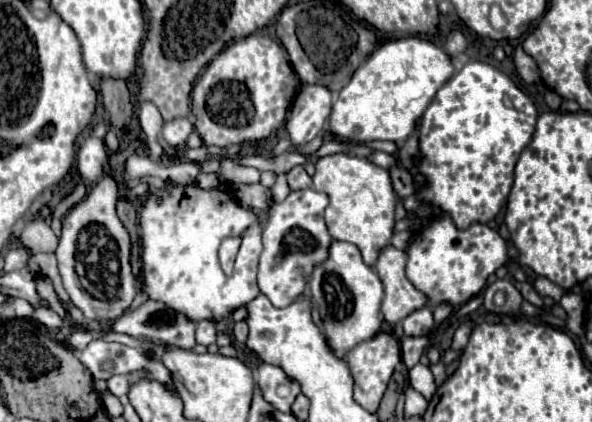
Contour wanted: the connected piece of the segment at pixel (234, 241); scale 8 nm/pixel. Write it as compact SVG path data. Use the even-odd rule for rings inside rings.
M227 238L221 248L219 248L219 260L221 260L221 268L225 274L231 274L231 266L235 260L235 254L239 250L239 238Z

